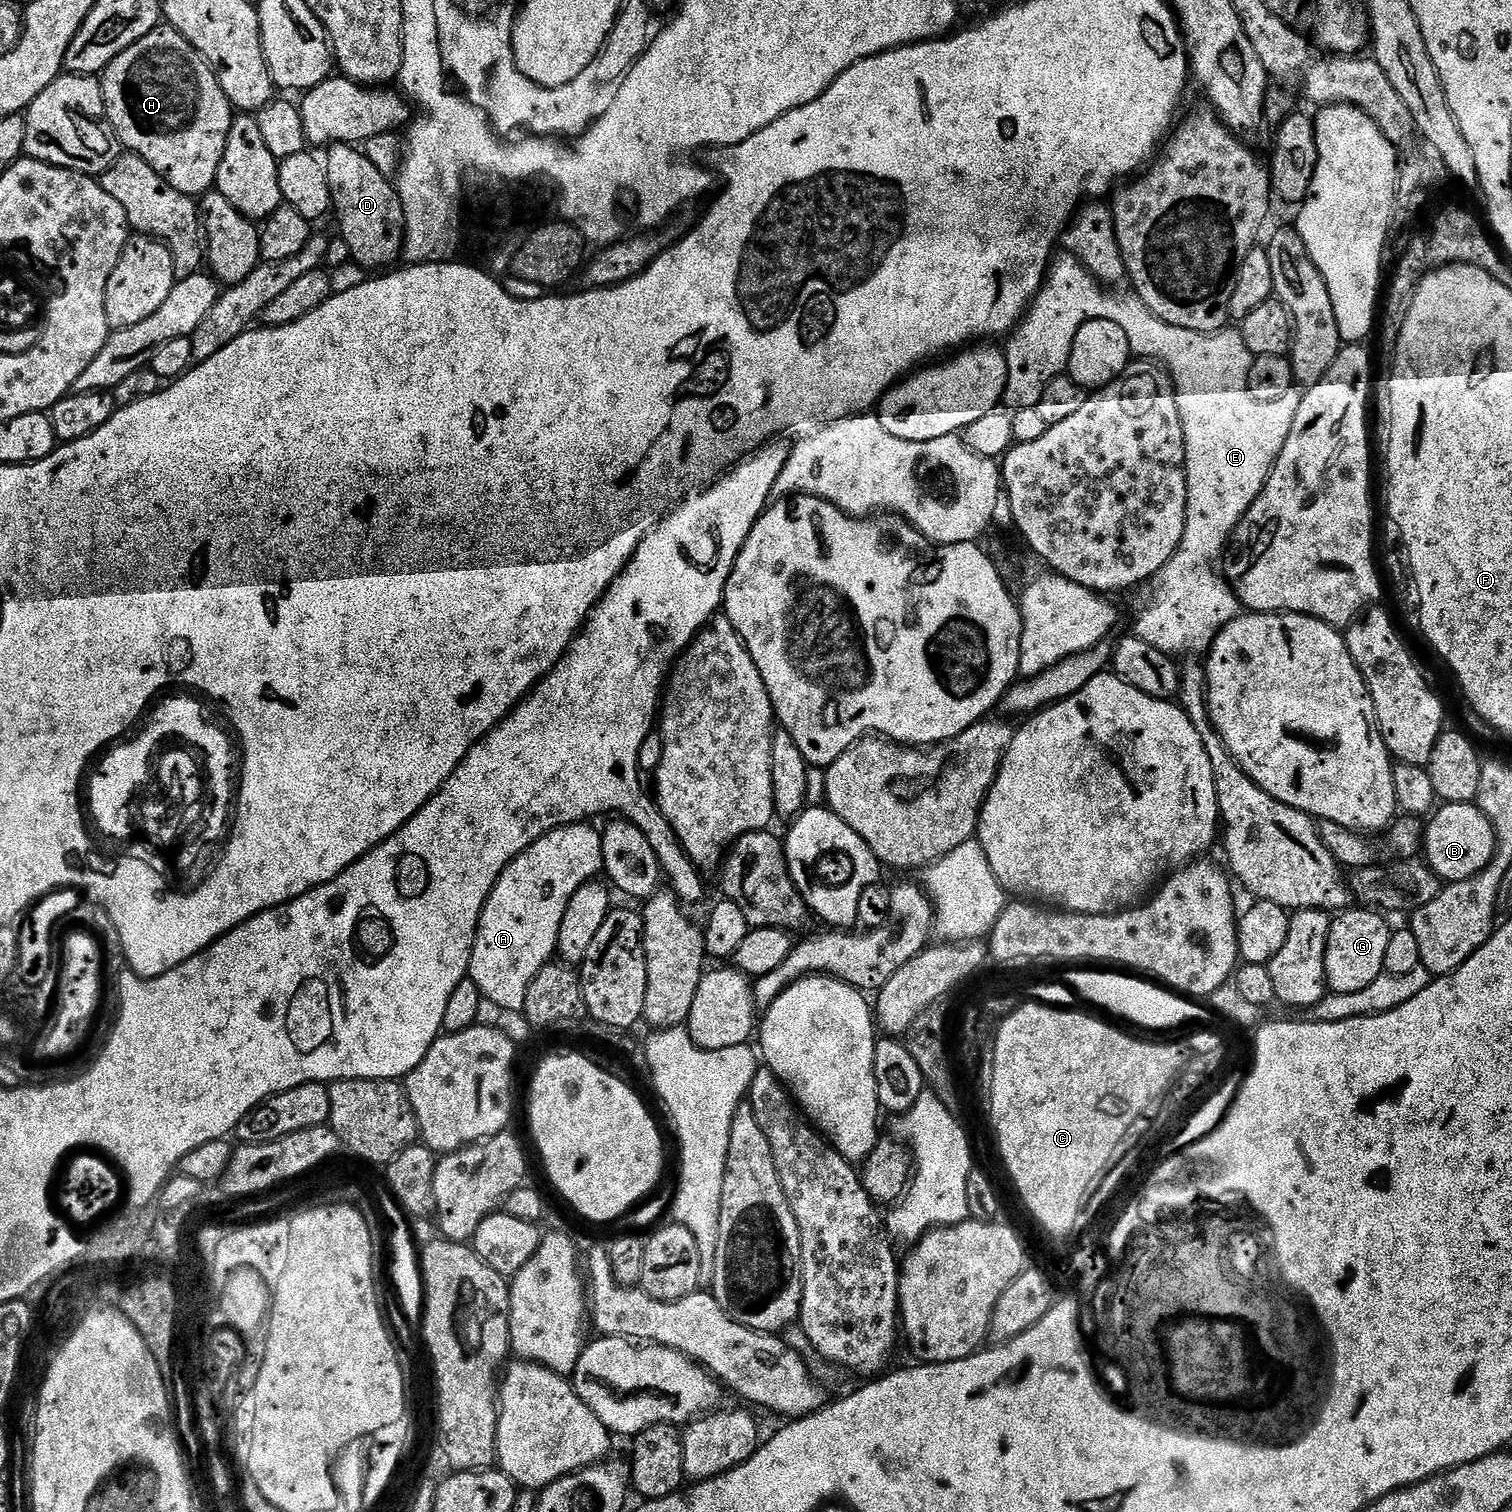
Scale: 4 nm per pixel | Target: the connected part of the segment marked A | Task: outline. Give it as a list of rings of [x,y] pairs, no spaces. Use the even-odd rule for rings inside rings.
[[[591,823],[553,828],[518,854],[498,878],[480,915],[468,976],[481,997],[508,1012],[523,1013],[530,982],[553,959],[562,914],[574,894],[604,871],[602,838]]]

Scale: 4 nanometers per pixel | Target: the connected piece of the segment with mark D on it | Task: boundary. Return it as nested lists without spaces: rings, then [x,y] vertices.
[[[334,144],[327,149],[327,152],[328,156],[325,155],[323,161],[330,182],[331,211],[334,216],[336,212],[336,224],[340,227],[340,236],[344,239],[349,254],[357,260],[355,263],[361,269],[380,268],[383,264],[390,263],[401,251],[406,219],[406,210],[402,206],[395,183],[385,173],[380,172],[378,166],[374,166],[374,162],[370,162],[370,158],[366,158],[359,147],[351,144]]]

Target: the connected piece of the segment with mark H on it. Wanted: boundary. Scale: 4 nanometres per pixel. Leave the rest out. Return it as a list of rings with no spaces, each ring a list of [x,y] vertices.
[[[161,26],[154,29],[150,34],[146,34],[146,38],[138,38],[138,42],[134,42],[134,46],[122,50],[122,54],[118,54],[118,58],[114,58],[114,62],[106,65],[100,85],[104,91],[104,112],[116,132],[117,140],[131,155],[141,156],[163,180],[170,182],[170,186],[174,186],[174,190],[178,190],[182,194],[199,198],[205,192],[213,191],[218,166],[222,162],[222,154],[226,150],[226,138],[230,138],[230,126],[234,119],[234,109],[232,103],[226,98],[226,94],[208,61],[194,50],[194,46],[190,46],[190,42],[186,42],[186,38],[182,38],[182,34],[178,34],[176,29],[171,26]]]

